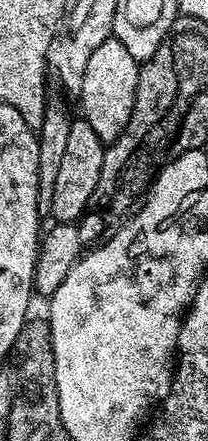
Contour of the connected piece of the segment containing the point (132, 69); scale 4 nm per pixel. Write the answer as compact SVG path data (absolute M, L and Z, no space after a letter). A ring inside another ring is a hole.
M110 37L92 52L88 59L88 68L84 71L84 88L80 95L82 101L81 117L96 131L96 136L104 144L114 142L124 132L128 120L132 116L132 108L136 100L136 84L140 63L128 53L128 48L120 44L116 37Z

